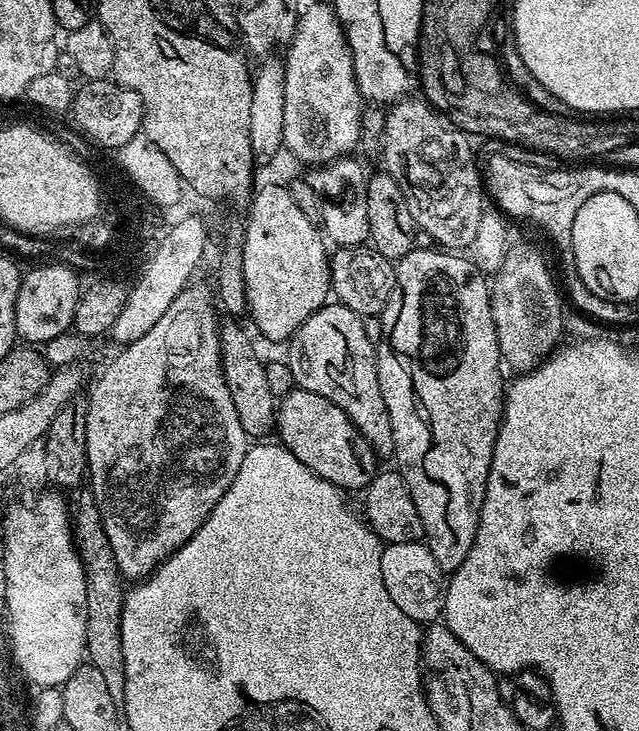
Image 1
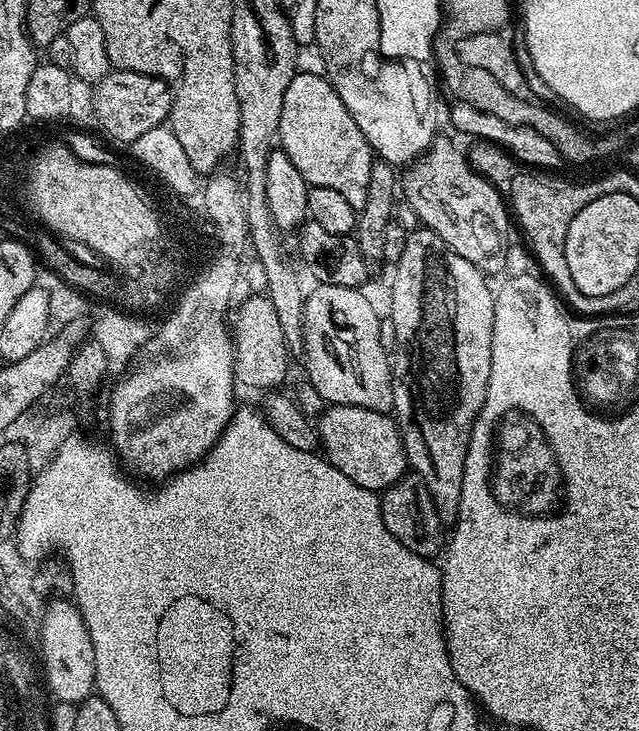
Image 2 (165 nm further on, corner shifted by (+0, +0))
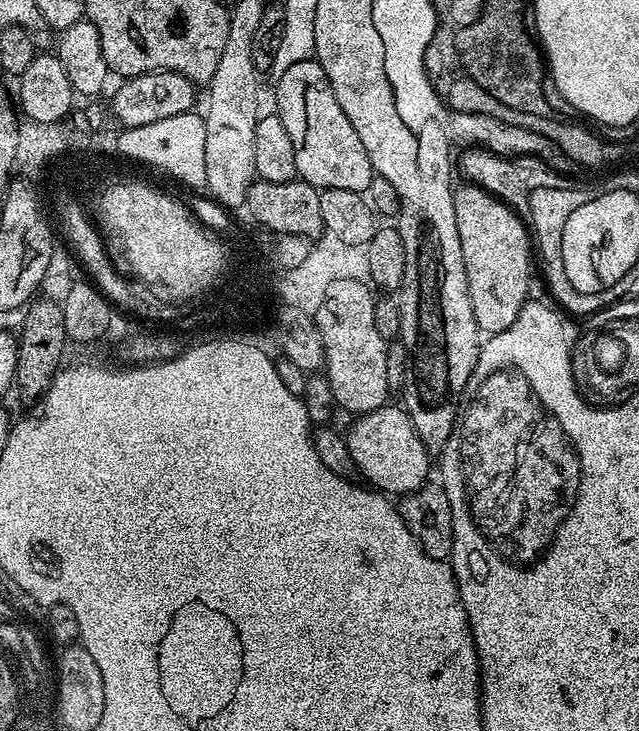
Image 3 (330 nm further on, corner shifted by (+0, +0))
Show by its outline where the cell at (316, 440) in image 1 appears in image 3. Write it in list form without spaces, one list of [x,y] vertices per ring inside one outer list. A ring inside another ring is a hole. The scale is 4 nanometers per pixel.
[[[385,406],[355,417],[352,429],[346,432],[350,446],[350,458],[354,458],[357,473],[369,480],[373,489],[384,494],[407,494],[423,488],[429,483],[428,448],[418,438],[418,430],[414,430],[414,422],[410,422],[403,407]]]

